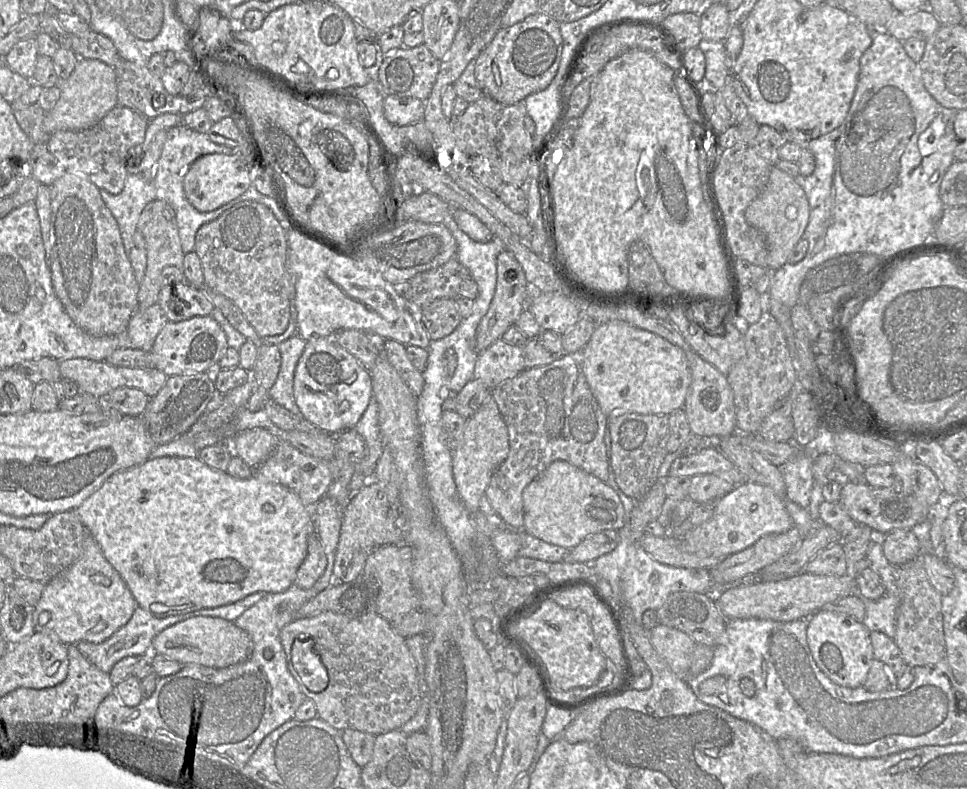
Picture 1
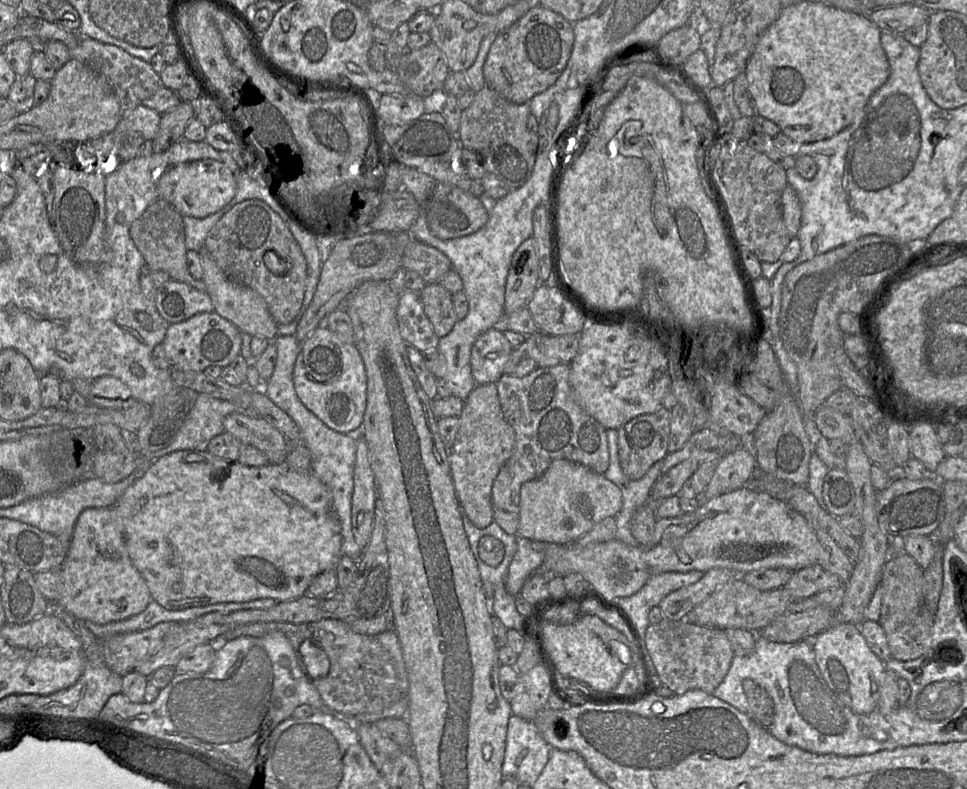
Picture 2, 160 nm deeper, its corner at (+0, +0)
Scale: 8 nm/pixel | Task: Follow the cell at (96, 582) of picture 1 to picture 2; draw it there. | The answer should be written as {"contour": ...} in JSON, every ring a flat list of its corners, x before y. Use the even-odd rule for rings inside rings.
{"contour":[[114,506,81,512,60,574,63,592,57,603,50,603,51,613,63,609,84,621,106,624,140,613,152,599,145,579,130,559,123,522]]}

